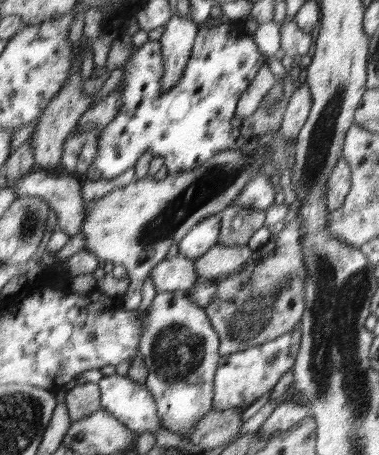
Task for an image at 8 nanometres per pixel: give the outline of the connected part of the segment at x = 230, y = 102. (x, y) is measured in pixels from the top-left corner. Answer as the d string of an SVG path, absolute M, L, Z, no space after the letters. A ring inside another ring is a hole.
M230 23L218 24L217 26L203 26L199 29L192 45L189 62L185 66L183 76L169 91L160 92L160 78L163 77L163 52L159 40L147 40L143 46L136 48L129 62L121 68L124 71L123 81L114 89L121 92L122 106L103 129L98 137L98 152L95 154L94 162L84 178L91 181L98 179L109 179L121 175L126 169L134 167L137 159L144 151L151 151L153 156L161 156L169 174L180 171L191 171L202 163L215 157L220 151L226 149L239 149L247 139L263 136L267 133L277 133L280 123L288 104L282 96L276 106L275 112L267 114L266 109L257 108L254 114L248 117L236 117L237 101L241 94L249 87L253 78L263 65L267 64L267 58L261 56L251 36L239 35L237 29L233 29Z

